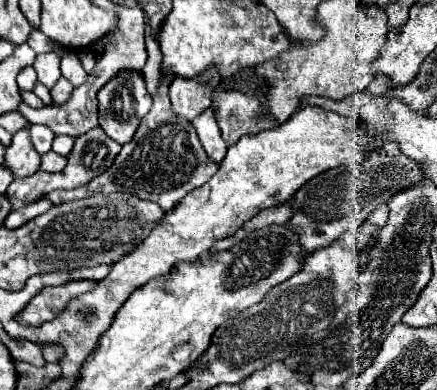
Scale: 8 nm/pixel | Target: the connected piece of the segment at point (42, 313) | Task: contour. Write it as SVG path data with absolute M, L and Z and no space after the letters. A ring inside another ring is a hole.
M93 279L71 281L63 287L47 287L39 295L35 295L29 305L17 317L25 325L41 325L45 321L55 319L69 303L69 299L77 299L79 295L91 291L97 285Z

